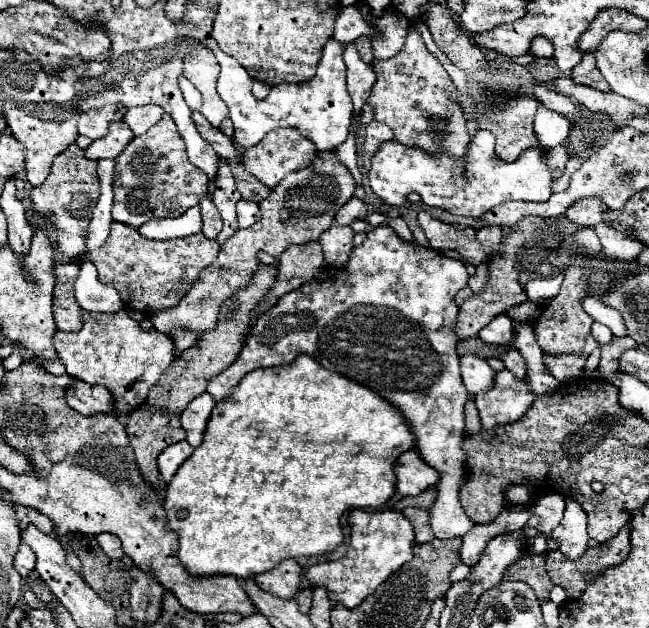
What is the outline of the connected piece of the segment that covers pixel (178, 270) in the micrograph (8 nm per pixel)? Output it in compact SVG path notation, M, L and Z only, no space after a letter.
M113 221L107 241L91 251L91 263L99 271L99 281L105 285L115 285L125 307L141 313L165 311L179 303L187 289L199 279L199 273L215 261L219 253L217 239L207 239L203 233L153 241L143 237L135 227Z

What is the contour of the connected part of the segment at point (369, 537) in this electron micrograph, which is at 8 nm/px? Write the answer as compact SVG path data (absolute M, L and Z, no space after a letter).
M355 509L349 515L349 527L351 527L351 541L347 553L337 561L325 561L309 567L307 579L311 581L311 585L327 587L331 601L353 609L403 563L411 561L415 533L411 521L407 521L407 517L403 517L395 509L383 509L373 513Z

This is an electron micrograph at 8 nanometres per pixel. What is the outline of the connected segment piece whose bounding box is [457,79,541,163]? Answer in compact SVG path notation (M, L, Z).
M471 79L469 81L469 93L457 93L459 97L459 105L463 109L465 119L475 119L479 129L487 129L495 135L497 139L497 157L505 163L517 161L519 155L525 149L541 149L535 133L533 133L533 117L535 117L535 109L537 109L537 101L525 93L525 89L517 89L515 95L493 95L495 89L483 85L481 81Z

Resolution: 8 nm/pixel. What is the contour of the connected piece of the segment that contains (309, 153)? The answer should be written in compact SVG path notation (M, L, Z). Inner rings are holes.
M275 129L271 133L267 133L263 137L263 141L259 141L259 145L253 145L249 149L245 149L241 153L241 163L245 165L245 169L255 175L263 185L267 187L273 187L273 171L281 171L281 177L291 173L291 171L297 171L297 169L303 169L305 165L309 165L315 157L317 149L315 145L303 137L297 129Z

